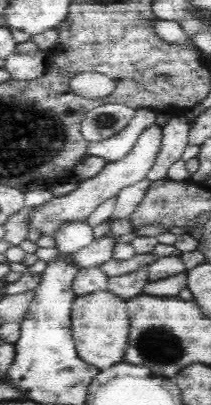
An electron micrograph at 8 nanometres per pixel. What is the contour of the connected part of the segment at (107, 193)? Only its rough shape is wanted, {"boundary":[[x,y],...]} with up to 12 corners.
{"boundary":[[153,124],[131,152],[109,162],[76,191],[52,198],[33,228],[52,236],[64,222],[148,179],[162,147]]}

